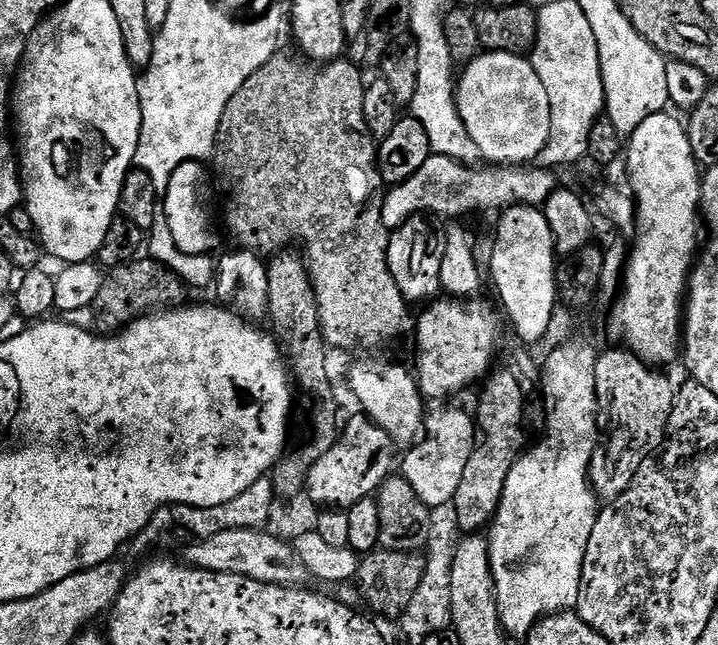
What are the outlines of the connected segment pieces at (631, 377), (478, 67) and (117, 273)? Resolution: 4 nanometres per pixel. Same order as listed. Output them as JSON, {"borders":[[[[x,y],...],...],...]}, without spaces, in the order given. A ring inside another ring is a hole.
{"borders":[[[[631,350],[601,351],[596,357],[596,393],[600,407],[608,411],[608,441],[592,450],[588,482],[601,501],[617,500],[634,482],[634,474],[649,456],[652,443],[667,429],[677,389],[663,376],[663,371],[644,363]]],[[[481,51],[469,64],[463,65],[455,81],[458,114],[465,123],[481,157],[496,166],[524,166],[532,162],[546,146],[550,130],[550,98],[546,98],[546,86],[534,70],[531,59],[509,52]]],[[[148,256],[128,261],[105,273],[99,297],[91,308],[96,326],[102,332],[116,332],[139,319],[146,311],[157,308],[175,307],[186,292],[184,282],[167,267]]]]}

